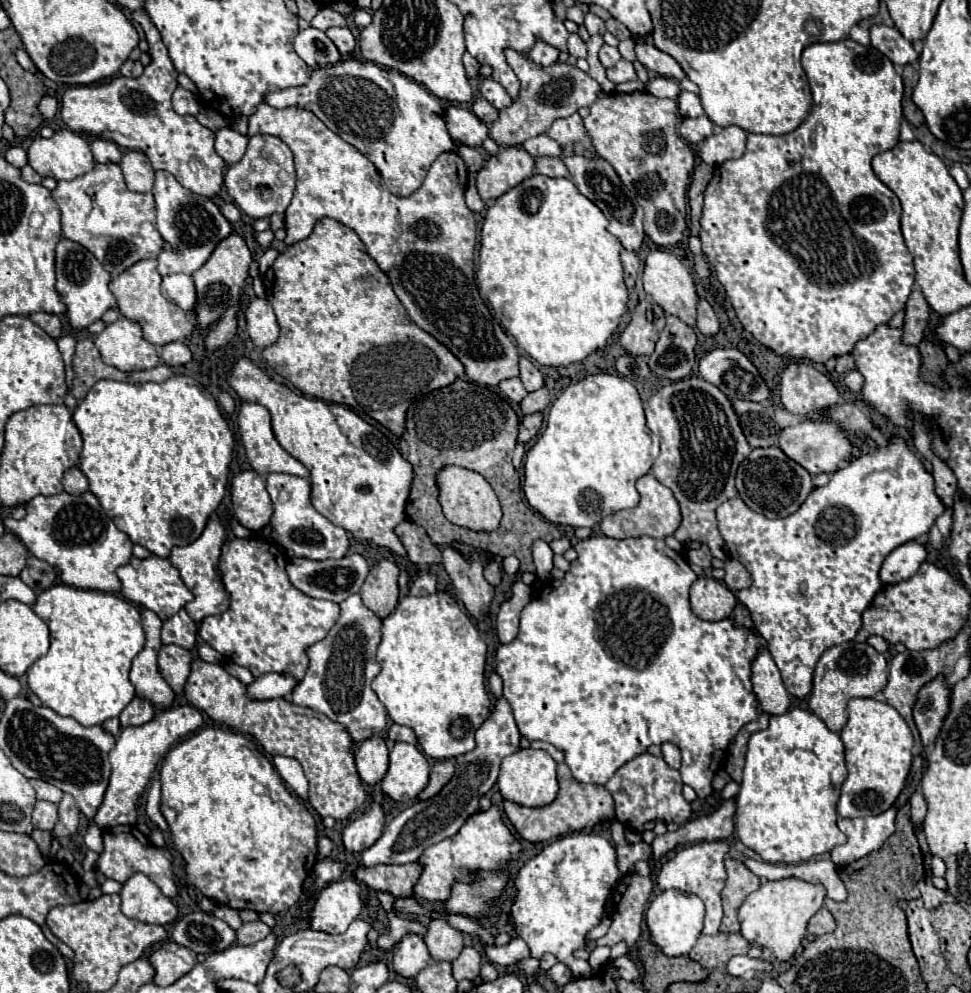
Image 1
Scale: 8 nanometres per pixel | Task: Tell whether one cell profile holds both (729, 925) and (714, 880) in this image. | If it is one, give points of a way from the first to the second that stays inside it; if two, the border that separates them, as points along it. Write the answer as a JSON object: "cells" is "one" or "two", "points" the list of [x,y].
{"cells":"two","points":[[719,931],[719,927],[722,923],[723,918],[721,893],[724,889],[724,884],[726,883],[727,878],[724,860],[725,857],[730,855]]}

